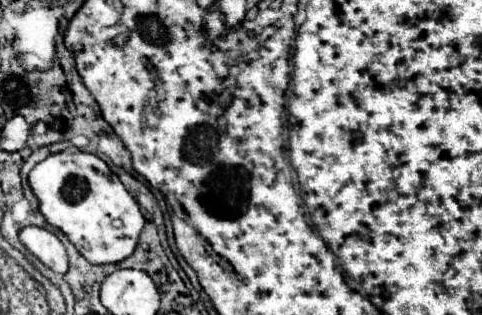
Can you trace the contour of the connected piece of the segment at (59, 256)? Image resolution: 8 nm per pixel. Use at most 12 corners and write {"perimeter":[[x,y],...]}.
{"perimeter":[[36,225],[20,229],[20,241],[52,271],[68,271],[66,247]]}

